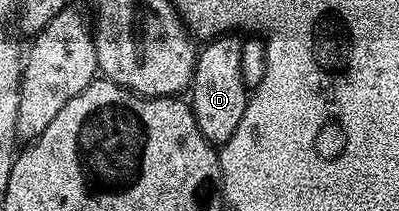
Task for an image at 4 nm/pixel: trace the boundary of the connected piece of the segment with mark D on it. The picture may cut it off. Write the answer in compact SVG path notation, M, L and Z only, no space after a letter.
M230 32L208 39L205 47L202 45L197 51L191 83L191 105L199 132L203 132L205 139L214 144L231 140L231 132L239 128L239 120L243 120L243 112L249 103L249 94L241 75L241 44L242 39Z

